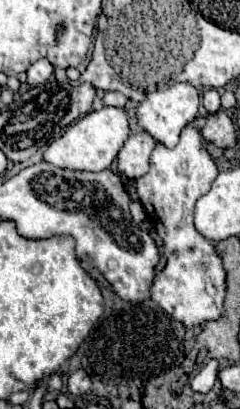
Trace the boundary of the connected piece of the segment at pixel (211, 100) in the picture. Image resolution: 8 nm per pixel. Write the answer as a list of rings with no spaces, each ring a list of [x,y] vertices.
[[[206,90],[202,94],[202,104],[208,114],[214,114],[220,110],[220,92],[218,90]]]

